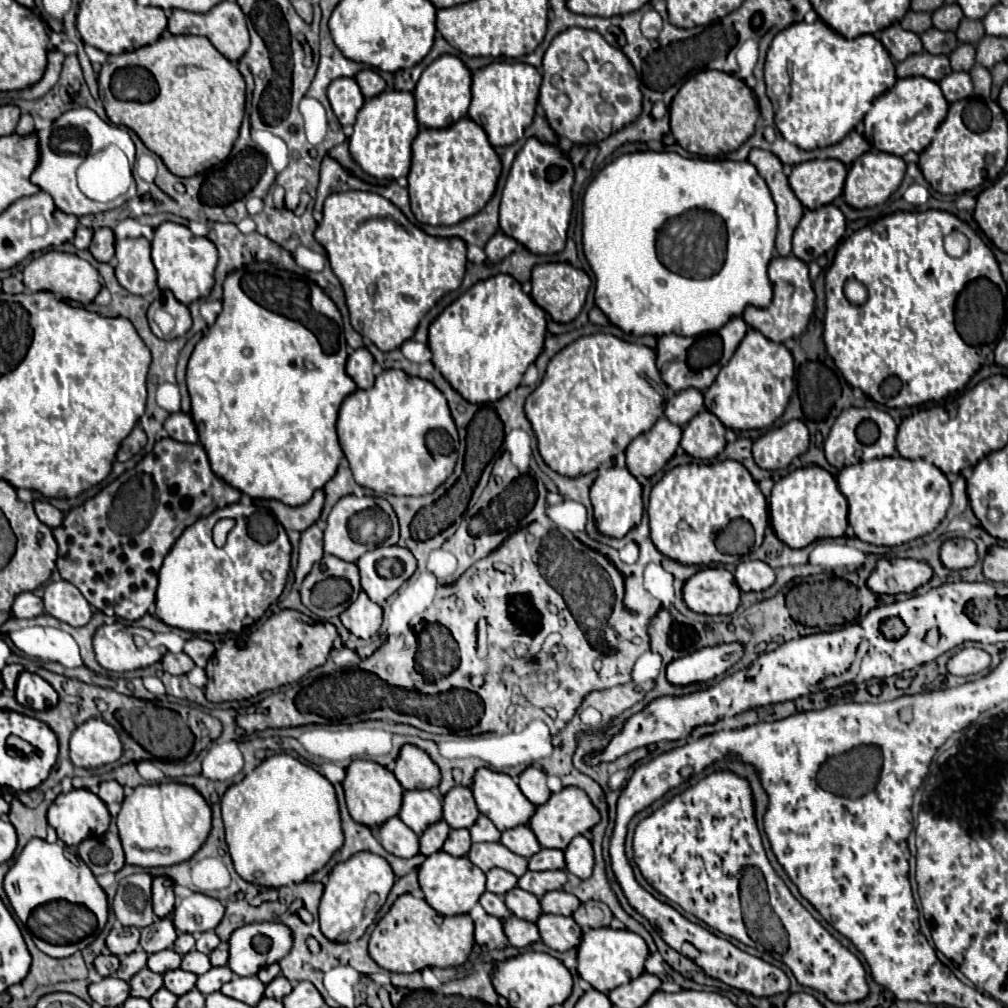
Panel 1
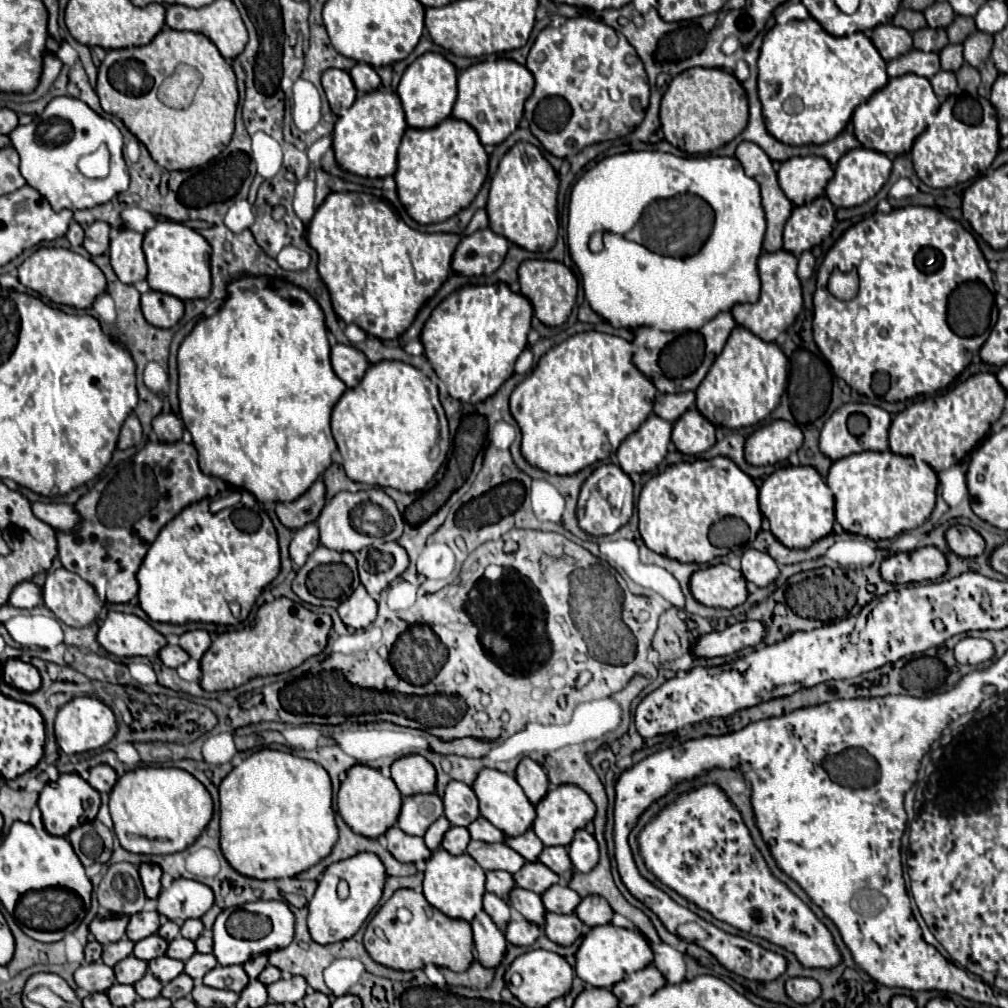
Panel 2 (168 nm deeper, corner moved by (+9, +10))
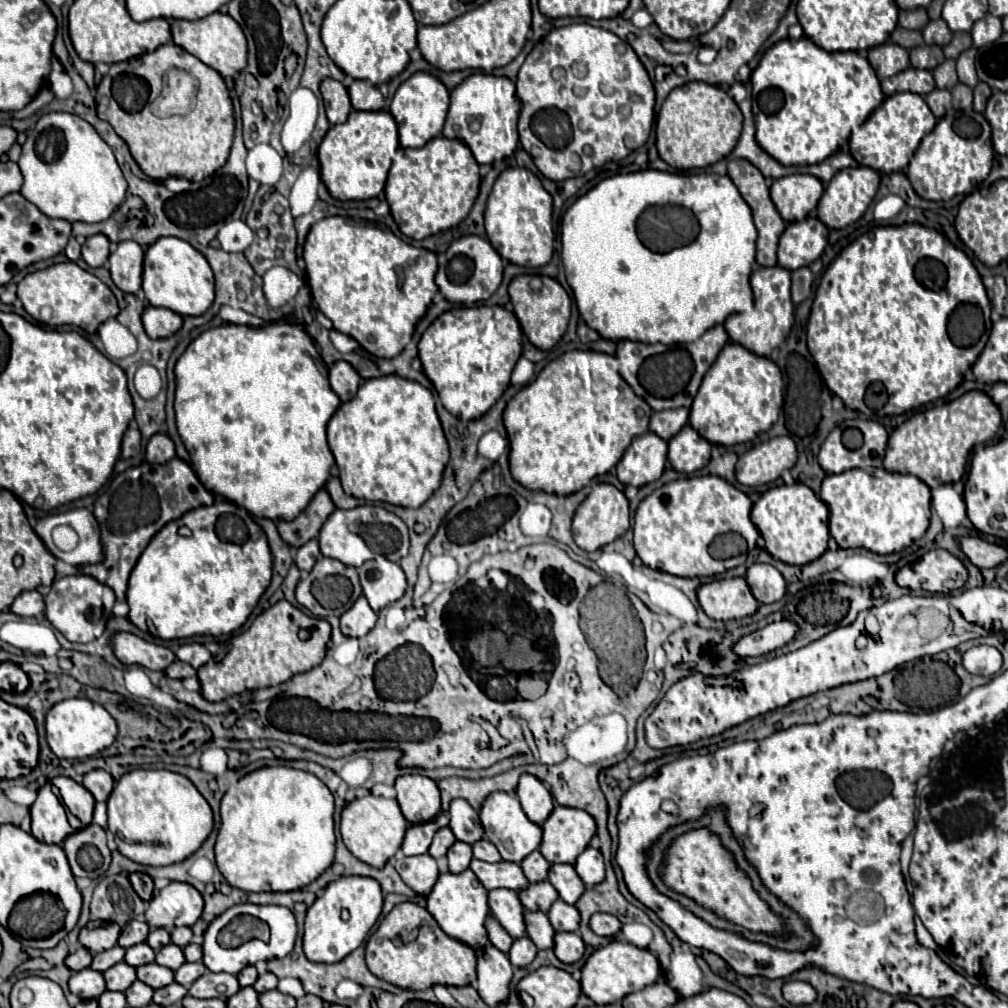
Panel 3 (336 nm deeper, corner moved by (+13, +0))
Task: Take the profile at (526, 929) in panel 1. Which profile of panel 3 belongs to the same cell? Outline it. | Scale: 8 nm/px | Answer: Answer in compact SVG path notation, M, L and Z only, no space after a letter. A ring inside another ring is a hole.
M523 936L513 942L513 946L509 950L509 960L515 968L525 968L533 962L535 954L537 954L537 946L527 936Z

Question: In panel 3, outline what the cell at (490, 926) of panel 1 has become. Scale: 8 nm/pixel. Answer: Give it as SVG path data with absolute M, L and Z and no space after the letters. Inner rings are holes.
M491 942L477 950L477 992L485 1004L497 1006L509 998L513 966Z

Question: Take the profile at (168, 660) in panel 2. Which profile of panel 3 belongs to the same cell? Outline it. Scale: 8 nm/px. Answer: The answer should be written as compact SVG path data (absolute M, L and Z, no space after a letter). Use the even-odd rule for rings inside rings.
M175 660L175 662L165 670L165 674L167 674L169 678L183 680L183 678L195 676L195 674L197 674L197 670L195 670L191 664L185 664L185 662L181 662L181 660Z

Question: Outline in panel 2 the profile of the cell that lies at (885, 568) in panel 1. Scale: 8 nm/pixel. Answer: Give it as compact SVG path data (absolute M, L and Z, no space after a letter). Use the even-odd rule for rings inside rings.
M919 548L913 552L901 552L885 558L879 566L879 574L889 584L909 584L923 580L937 580L945 574L947 560L933 548Z

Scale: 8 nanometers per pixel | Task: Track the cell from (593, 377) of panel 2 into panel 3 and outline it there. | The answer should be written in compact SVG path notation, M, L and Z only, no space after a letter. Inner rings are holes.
M573 350L549 362L535 382L521 388L507 402L503 422L509 438L509 464L513 460L515 482L535 492L557 492L557 496L569 496L569 492L579 492L587 486L591 478L609 472L619 462L631 440L647 432L651 408L645 400L635 396L629 384L619 376L617 368L619 362L615 356L591 350Z

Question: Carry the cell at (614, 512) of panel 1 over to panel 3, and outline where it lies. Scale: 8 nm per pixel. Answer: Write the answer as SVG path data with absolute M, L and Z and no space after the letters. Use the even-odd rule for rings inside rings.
M597 484L577 508L573 518L573 538L581 550L595 552L605 544L621 538L629 530L629 500L611 484Z

